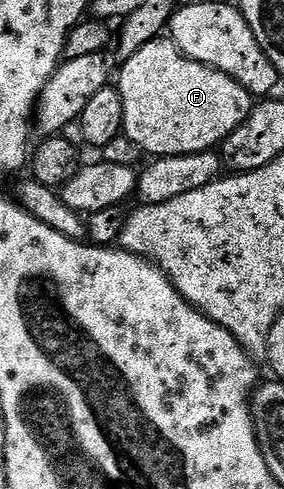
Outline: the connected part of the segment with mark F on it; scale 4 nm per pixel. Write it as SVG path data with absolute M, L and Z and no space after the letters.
M169 38L147 42L135 54L131 54L121 68L121 97L123 98L123 134L150 157L182 156L196 152L208 152L220 146L251 114L255 97L239 86L235 78L223 74L206 64L200 64L184 56Z

